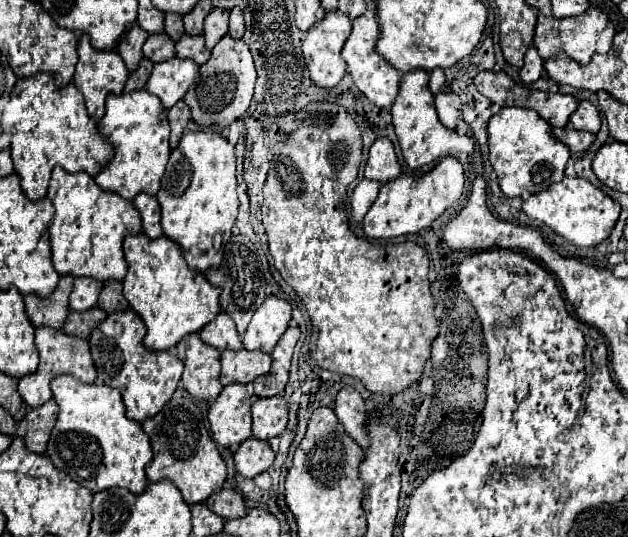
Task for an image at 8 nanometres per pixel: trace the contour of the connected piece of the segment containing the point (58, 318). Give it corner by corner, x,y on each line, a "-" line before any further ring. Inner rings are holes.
70,274
60,276
56,290
48,298
40,298
38,294
24,296
26,314
34,326
54,326
60,328
68,314
68,296
72,292
74,278

